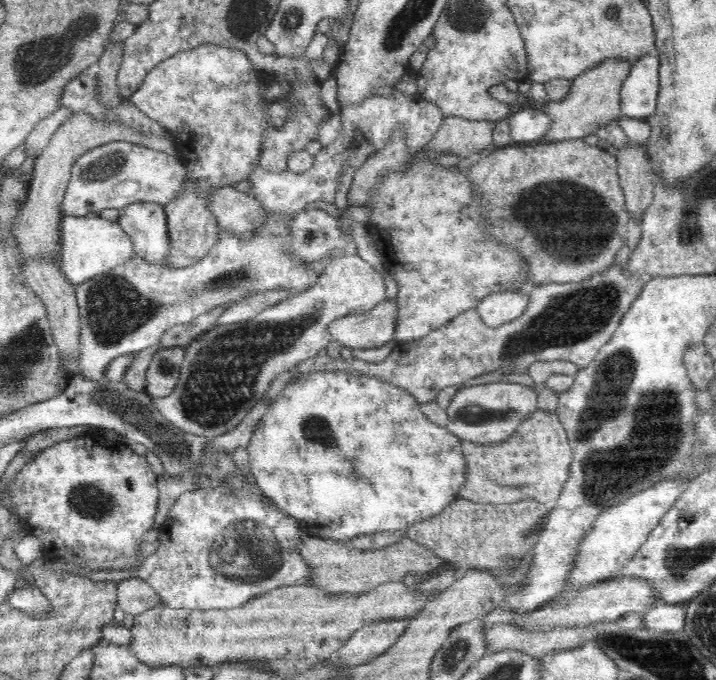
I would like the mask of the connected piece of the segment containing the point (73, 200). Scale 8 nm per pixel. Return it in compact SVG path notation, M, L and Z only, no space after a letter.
M113 141L93 148L78 158L62 204L62 216L86 216L106 208L121 209L128 204L150 202L162 207L175 200L185 188L186 168L180 159L164 152L127 141Z

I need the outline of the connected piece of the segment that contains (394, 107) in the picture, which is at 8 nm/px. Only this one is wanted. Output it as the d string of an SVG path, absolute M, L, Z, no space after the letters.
M396 91L392 97L378 95L368 96L360 104L352 104L340 109L342 119L342 132L335 142L323 149L315 156L314 164L310 170L304 173L268 172L261 166L256 166L248 175L250 183L248 194L260 201L265 210L265 225L260 225L255 230L255 237L242 241L236 233L219 226L216 244L208 251L208 254L197 264L187 268L165 268L158 264L148 264L138 255L133 256L128 263L115 267L112 271L96 275L82 284L76 285L76 296L80 315L80 371L83 378L91 381L105 380L105 370L108 364L118 356L133 354L139 350L150 348L159 344L161 336L170 328L186 326L192 323L200 314L212 312L218 306L231 304L240 299L266 292L266 290L282 290L285 288L290 296L300 294L317 283L319 275L308 268L306 263L294 260L290 255L290 242L292 233L288 229L288 220L306 208L311 207L315 201L325 201L334 204L336 194L336 178L343 172L343 167L353 167L355 172L374 154L380 152L384 146L388 146L392 132L398 128L407 131L407 151L412 154L425 148L434 138L436 132L442 126L442 119L446 117L434 103L424 100L419 93L414 97L406 97L400 91Z

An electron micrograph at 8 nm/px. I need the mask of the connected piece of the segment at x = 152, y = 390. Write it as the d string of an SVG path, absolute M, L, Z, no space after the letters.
M184 347L161 348L151 360L144 391L153 399L170 396L178 384L184 357Z

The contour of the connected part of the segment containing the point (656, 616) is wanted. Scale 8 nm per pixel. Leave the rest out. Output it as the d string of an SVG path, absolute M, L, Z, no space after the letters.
M688 603L657 604L643 614L643 626L658 633L674 633L685 631Z

